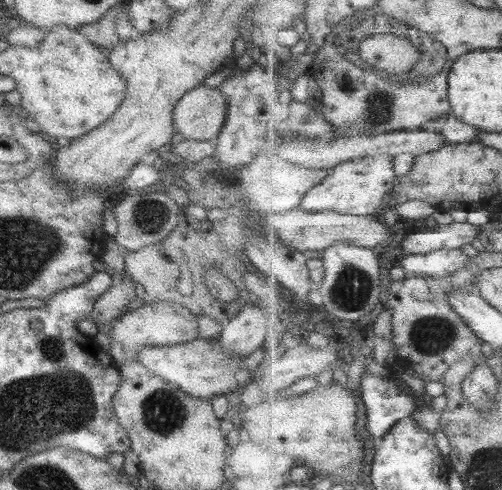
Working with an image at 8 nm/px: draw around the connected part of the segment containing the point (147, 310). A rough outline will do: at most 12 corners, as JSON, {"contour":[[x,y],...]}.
{"contour":[[175,303],[124,311],[108,333],[115,364],[147,346],[198,337],[196,316]]}

